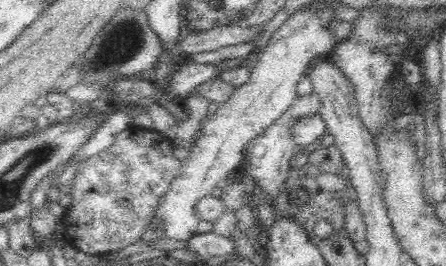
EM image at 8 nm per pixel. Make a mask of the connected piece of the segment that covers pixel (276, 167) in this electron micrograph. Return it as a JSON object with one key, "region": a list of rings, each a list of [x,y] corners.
{"region":[[[310,93],[309,95],[298,95],[293,103],[289,106],[288,110],[285,110],[271,122],[269,127],[266,127],[262,134],[259,134],[256,138],[253,138],[245,148],[245,158],[242,163],[242,169],[246,170],[253,176],[256,185],[260,185],[264,193],[262,196],[272,204],[282,188],[284,188],[284,182],[290,172],[288,161],[294,157],[295,143],[290,141],[290,134],[294,124],[300,120],[300,118],[306,118],[306,116],[316,116],[320,114],[322,108],[322,99],[318,93]]]}

